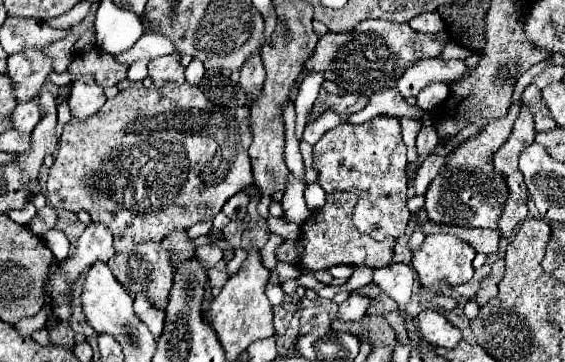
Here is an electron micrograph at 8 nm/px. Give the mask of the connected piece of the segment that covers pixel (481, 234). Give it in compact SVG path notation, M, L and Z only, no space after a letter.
M429 219L423 221L423 233L451 233L457 239L469 243L477 253L497 253L497 245L499 245L499 235L497 231L489 231L489 229L473 229L473 227L455 227L455 225L443 225L443 223L433 223Z

